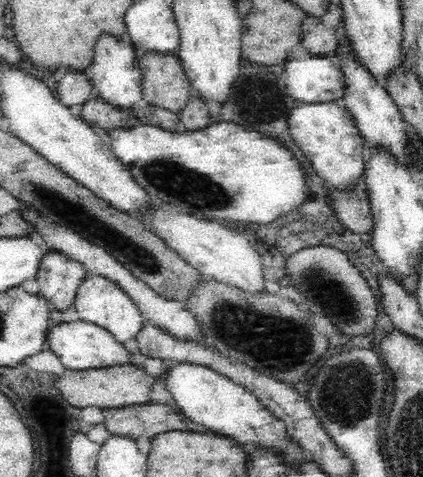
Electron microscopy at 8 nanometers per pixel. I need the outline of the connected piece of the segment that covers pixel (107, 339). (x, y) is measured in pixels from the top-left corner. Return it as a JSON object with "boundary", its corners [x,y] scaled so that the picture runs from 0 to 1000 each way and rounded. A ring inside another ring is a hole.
{"boundary":[[[191,671],[123,683],[111,698],[111,725],[163,776],[251,774],[258,767],[312,763],[314,740],[300,736],[296,721],[281,719],[262,696],[239,683]]]}

